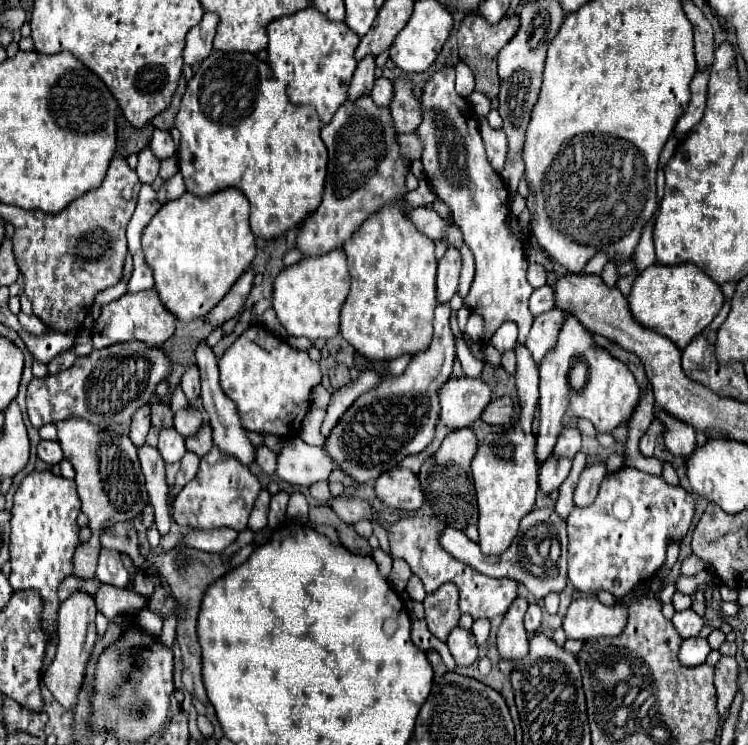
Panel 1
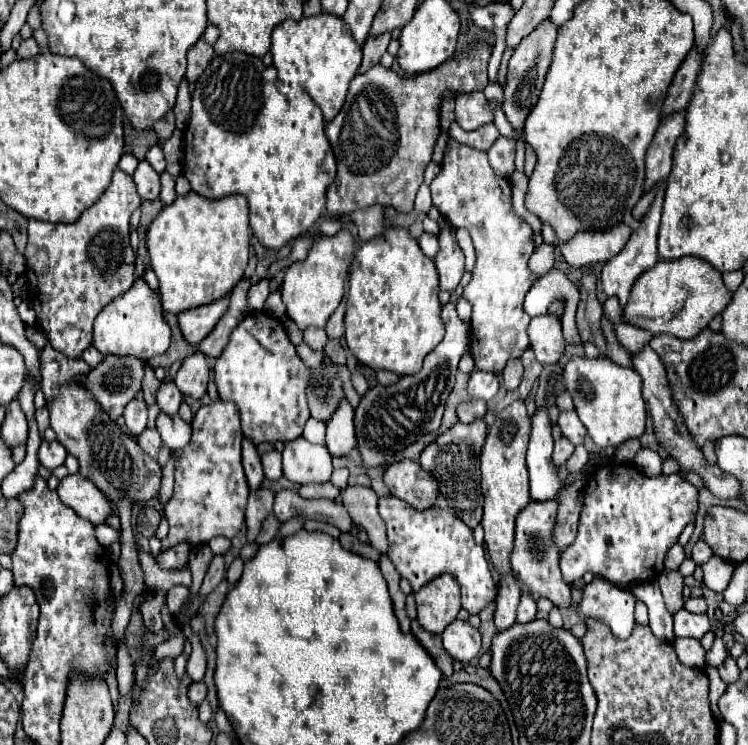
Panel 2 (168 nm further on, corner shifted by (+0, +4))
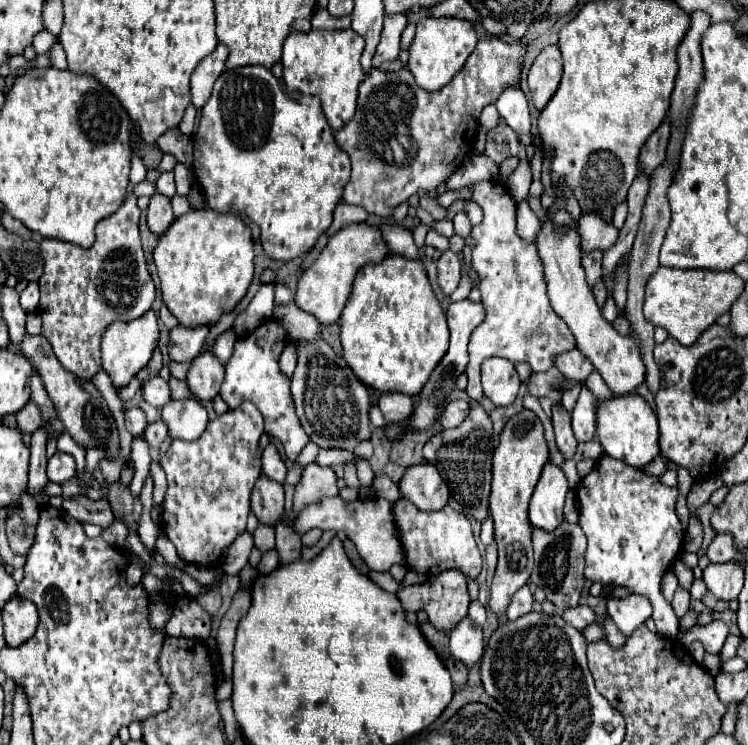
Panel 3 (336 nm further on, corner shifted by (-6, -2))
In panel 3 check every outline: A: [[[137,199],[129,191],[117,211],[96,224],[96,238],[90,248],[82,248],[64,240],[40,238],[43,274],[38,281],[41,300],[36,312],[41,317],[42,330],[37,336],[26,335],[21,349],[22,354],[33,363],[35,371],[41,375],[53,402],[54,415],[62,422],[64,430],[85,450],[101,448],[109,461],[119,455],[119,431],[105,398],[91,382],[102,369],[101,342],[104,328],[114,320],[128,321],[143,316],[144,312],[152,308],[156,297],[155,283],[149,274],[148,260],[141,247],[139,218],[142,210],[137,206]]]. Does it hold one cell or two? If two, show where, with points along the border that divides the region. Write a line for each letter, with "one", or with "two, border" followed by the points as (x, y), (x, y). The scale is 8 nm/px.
A: two, border (41, 333), (50, 343), (54, 356), (67, 370), (90, 380)

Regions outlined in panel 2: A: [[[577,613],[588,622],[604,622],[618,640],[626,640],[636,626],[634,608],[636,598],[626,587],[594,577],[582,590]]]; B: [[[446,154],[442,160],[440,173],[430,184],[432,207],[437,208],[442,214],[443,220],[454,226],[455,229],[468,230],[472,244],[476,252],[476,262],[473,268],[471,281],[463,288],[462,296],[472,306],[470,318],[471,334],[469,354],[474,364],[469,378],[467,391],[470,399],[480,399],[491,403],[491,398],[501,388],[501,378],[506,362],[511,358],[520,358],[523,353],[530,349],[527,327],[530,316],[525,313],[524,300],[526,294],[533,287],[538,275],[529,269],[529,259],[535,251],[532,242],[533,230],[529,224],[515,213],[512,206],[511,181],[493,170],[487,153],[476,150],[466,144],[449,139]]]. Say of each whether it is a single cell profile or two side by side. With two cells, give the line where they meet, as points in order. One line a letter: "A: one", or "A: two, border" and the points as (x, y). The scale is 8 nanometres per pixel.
A: one
B: two, border (472, 371), (485, 369), (494, 372), (498, 376)

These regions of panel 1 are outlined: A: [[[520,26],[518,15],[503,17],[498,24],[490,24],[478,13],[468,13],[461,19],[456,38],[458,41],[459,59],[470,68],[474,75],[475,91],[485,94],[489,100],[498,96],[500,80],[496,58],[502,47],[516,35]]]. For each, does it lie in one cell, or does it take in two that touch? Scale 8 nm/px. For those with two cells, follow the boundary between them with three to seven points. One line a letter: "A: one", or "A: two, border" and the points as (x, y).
A: one

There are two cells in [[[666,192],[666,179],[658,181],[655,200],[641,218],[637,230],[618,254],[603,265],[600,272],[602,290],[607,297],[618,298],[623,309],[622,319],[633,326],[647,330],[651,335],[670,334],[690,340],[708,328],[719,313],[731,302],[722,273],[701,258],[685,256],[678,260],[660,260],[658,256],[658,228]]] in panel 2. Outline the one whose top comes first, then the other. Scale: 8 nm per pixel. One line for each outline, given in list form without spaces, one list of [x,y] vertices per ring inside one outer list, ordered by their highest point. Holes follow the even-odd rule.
[[[660,179],[654,196],[655,200],[651,202],[646,214],[641,218],[637,230],[632,231],[631,237],[629,237],[629,240],[627,240],[623,249],[613,256],[613,258],[605,262],[602,267],[603,270],[600,272],[602,290],[607,297],[618,298],[618,304],[621,305],[622,309],[628,304],[630,292],[633,284],[637,281],[637,278],[639,278],[643,272],[646,272],[646,270],[650,270],[650,268],[660,259],[657,253],[657,231],[662,218],[661,212],[664,204],[665,192],[666,179]]]
[[[685,256],[678,260],[658,260],[650,270],[643,272],[633,284],[622,319],[633,326],[647,330],[651,335],[670,334],[690,340],[708,328],[719,313],[731,302],[722,273],[701,258]]]

